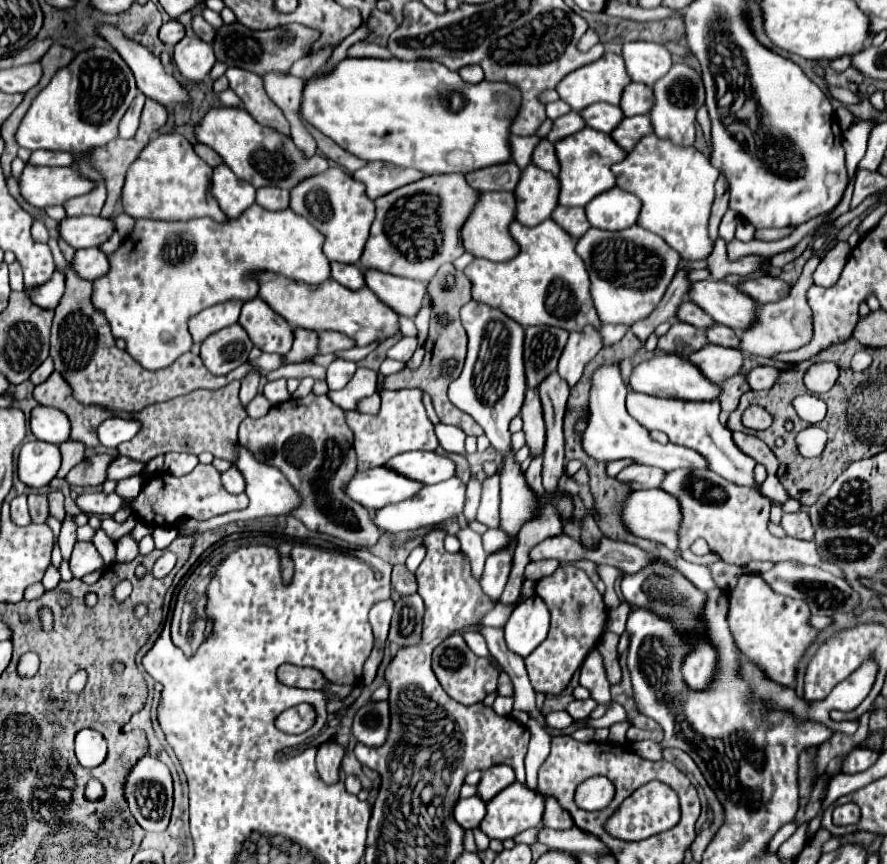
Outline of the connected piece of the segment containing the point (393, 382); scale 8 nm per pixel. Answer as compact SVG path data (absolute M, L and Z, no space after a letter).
M453 263L443 265L437 275L429 281L429 297L433 301L433 315L431 315L431 325L429 325L429 337L425 341L425 359L421 363L421 367L417 371L411 369L403 369L395 375L389 375L383 379L383 387L389 389L405 389L405 387L417 387L425 393L431 395L435 411L441 419L441 423L449 423L449 425L457 425L461 427L467 435L475 435L479 437L483 433L483 429L475 423L475 419L471 419L471 415L459 411L455 405L451 405L451 401L447 399L447 387L453 379L459 377L461 369L463 369L463 361L465 361L465 351L467 351L467 333L461 325L461 317L459 311L465 303L471 301L471 283L465 277L463 271L455 269Z

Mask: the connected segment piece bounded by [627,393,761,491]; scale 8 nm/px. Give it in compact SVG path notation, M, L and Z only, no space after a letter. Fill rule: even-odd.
M629 393L627 395L627 411L649 431L657 429L663 431L671 443L695 449L701 453L709 469L717 475L725 477L731 483L739 483L745 487L755 487L755 491L761 491L761 485L753 479L755 461L739 447L735 447L735 441L731 437L731 431L719 423L719 401L681 401L681 399L659 399L645 393Z

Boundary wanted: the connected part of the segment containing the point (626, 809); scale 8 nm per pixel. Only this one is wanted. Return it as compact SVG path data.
M647 783L647 785L639 787L631 797L625 799L625 803L619 807L619 811L615 811L615 815L607 821L607 829L613 837L627 839L627 841L641 841L655 833L675 827L679 817L681 815L679 815L677 793L669 785L663 785L663 783Z

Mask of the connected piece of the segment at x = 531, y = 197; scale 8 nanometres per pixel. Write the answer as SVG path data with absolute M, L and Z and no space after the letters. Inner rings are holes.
M531 163L521 173L515 197L517 221L525 227L535 227L549 219L551 211L559 205L559 179Z

